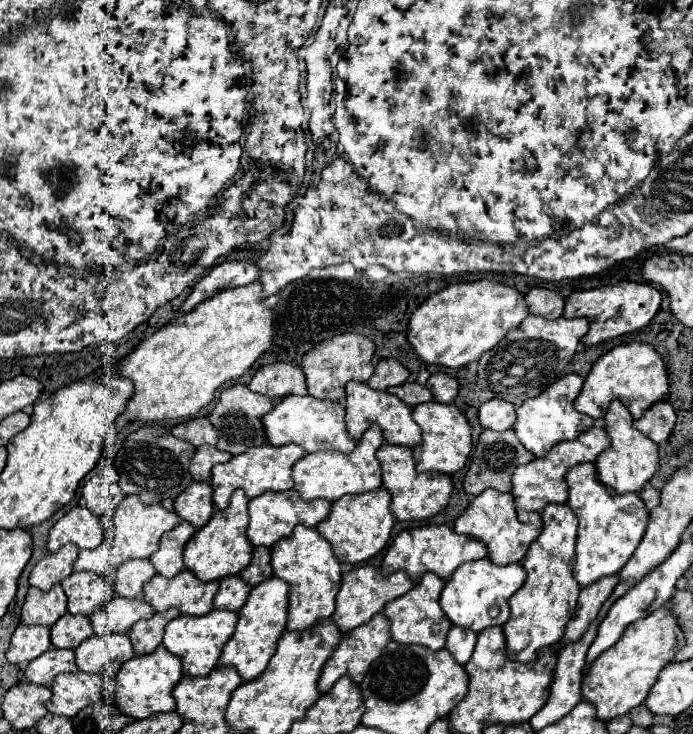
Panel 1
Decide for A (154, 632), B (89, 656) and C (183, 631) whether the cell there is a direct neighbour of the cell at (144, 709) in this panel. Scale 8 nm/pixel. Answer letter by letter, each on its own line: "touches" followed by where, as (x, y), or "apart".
A: touches (149, 653)
B: touches (121, 666)
C: touches (176, 657)

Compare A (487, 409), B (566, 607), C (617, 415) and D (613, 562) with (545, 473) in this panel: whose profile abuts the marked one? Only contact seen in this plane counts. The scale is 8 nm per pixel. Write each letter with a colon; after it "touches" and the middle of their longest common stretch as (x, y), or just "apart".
A: apart
B: touches (551, 503)
C: touches (609, 439)
D: touches (567, 474)

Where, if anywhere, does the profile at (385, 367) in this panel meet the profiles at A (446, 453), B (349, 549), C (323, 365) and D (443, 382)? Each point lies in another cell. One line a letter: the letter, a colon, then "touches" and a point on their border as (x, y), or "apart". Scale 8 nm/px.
A: apart
B: apart
C: touches (373, 370)
D: apart

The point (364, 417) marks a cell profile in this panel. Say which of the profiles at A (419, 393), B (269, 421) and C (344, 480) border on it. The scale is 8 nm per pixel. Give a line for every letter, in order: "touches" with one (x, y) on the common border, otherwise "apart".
A: touches (400, 399)
B: touches (346, 425)
C: touches (369, 427)

